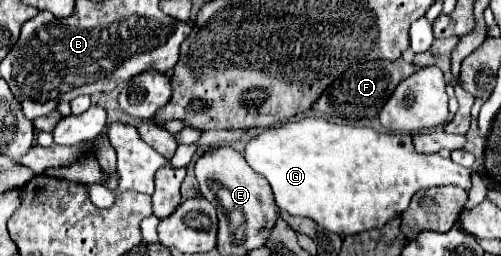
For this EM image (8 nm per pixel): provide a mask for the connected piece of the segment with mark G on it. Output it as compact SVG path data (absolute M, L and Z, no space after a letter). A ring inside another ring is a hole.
M305 118L273 130L263 130L247 142L245 158L269 180L279 210L287 210L291 216L307 216L339 236L361 234L371 228L385 226L407 210L413 194L419 190L446 184L461 186L463 190L471 188L469 168L461 168L451 158L443 158L439 154L415 152L409 134L381 134L371 128L333 124L323 118Z

